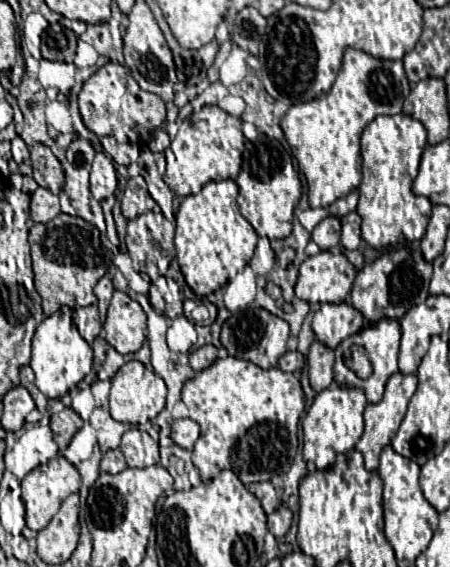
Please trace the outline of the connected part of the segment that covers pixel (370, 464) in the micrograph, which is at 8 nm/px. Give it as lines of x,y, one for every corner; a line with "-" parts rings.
395,373
391,375
391,379
385,385
385,395
377,405
367,405
365,407
365,431
361,435
361,439
357,441
355,449
365,457
365,469
367,471
377,471
379,467
379,455
383,451
383,447
387,447
391,443
391,437
397,433
405,411
407,411
407,403
413,397
417,389
417,377
415,375
401,375

